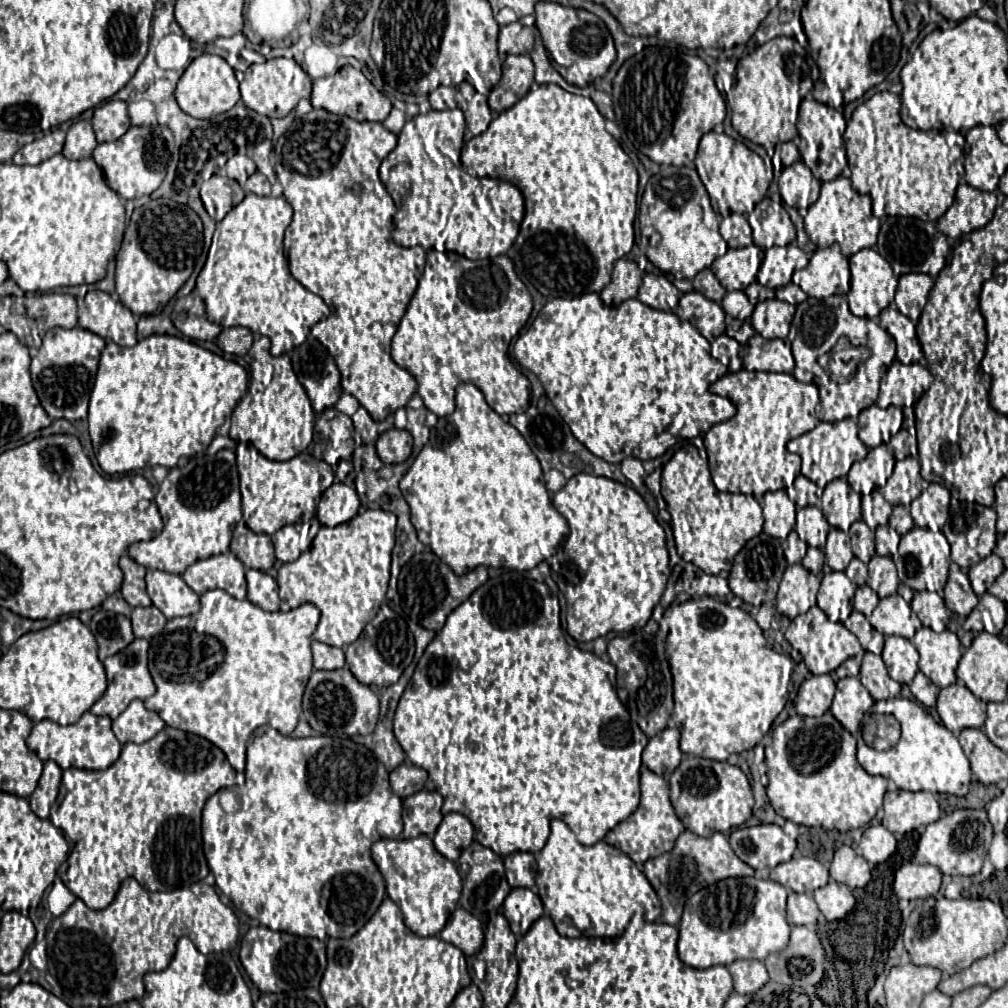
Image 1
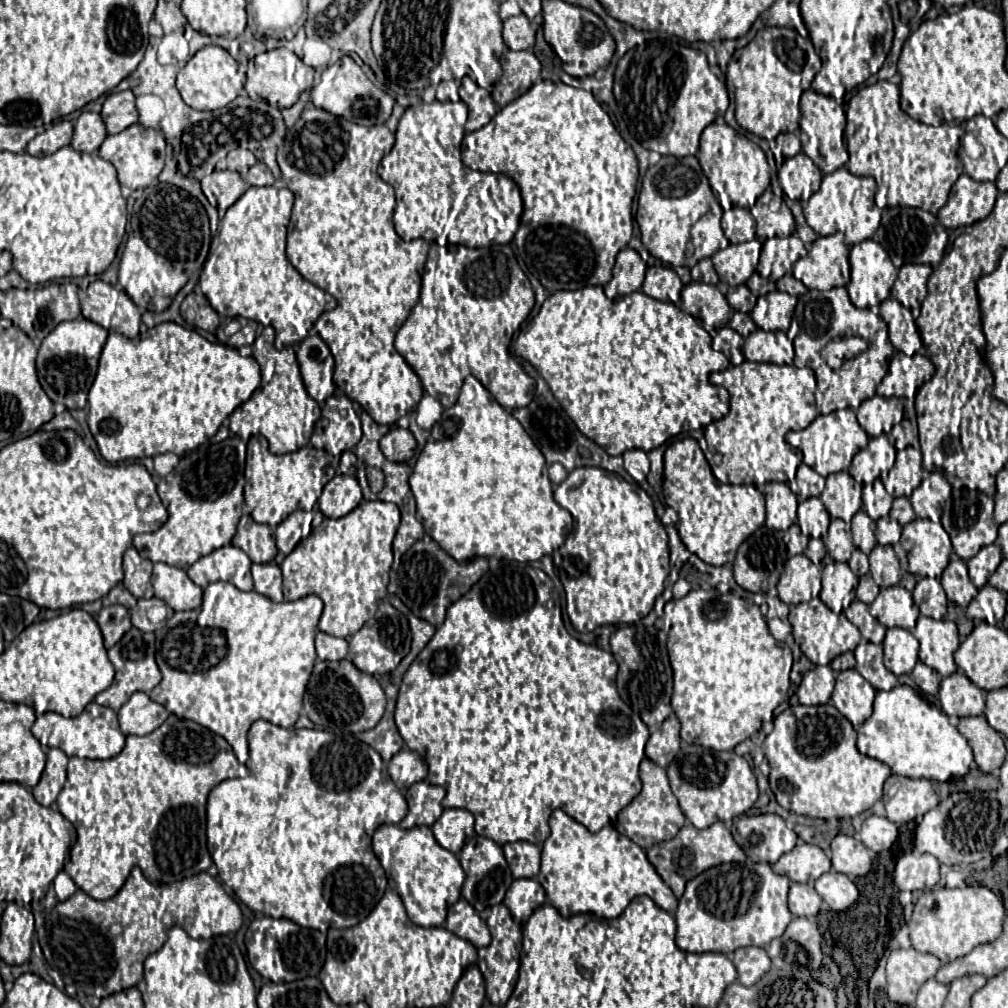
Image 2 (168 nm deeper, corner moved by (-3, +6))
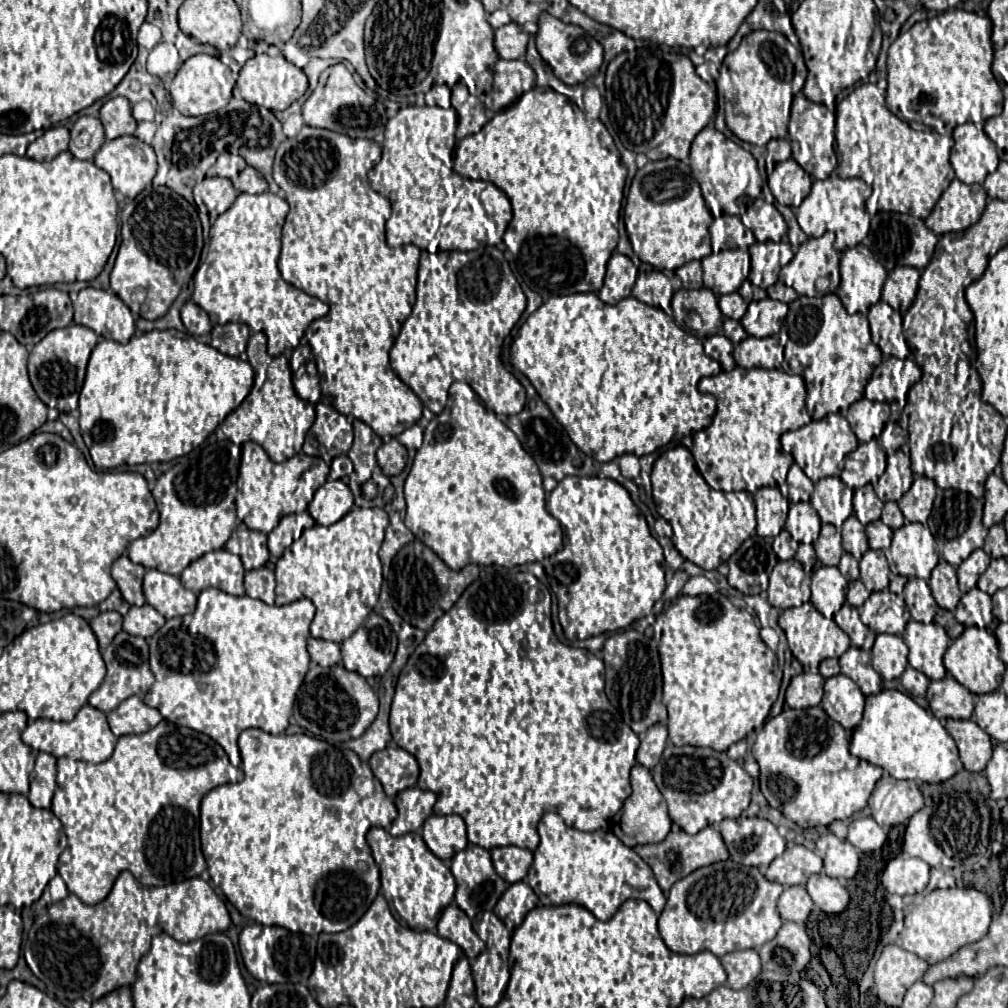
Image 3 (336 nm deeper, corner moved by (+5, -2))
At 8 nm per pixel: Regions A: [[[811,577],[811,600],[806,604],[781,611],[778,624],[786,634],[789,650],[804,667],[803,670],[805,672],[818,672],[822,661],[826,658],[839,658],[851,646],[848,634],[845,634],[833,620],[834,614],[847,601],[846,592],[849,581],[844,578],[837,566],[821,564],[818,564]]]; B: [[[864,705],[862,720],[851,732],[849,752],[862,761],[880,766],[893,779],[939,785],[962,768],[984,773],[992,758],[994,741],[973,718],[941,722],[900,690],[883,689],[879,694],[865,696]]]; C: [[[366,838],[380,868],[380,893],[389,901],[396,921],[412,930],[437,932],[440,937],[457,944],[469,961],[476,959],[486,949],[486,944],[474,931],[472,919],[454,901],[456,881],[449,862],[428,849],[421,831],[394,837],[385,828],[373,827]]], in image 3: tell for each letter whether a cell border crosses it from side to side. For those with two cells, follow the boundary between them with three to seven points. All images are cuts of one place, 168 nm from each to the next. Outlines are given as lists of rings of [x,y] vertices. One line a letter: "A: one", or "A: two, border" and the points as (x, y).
A: two, border (809, 602), (824, 616), (832, 619)
B: two, border (944, 722), (947, 733), (954, 740), (959, 754), (958, 758), (963, 767)
C: two, border (453, 901), (439, 915), (436, 922), (436, 931)

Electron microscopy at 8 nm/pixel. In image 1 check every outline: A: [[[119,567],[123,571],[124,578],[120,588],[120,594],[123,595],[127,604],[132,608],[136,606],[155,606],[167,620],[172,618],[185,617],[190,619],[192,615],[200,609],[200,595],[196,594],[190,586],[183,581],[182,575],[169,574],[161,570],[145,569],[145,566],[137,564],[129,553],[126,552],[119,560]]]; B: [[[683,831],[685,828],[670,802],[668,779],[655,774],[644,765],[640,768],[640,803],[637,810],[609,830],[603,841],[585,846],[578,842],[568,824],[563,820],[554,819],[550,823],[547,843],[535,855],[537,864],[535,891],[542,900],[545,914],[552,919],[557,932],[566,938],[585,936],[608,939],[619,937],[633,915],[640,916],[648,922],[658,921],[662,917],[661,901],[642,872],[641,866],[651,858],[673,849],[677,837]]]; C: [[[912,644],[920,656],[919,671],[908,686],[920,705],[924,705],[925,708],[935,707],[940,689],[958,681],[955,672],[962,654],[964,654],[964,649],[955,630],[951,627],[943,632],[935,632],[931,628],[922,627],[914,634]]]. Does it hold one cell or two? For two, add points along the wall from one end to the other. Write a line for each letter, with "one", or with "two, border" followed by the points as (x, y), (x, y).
A: two, border (146, 569), (144, 576), (145, 589), (152, 604)
B: two, border (603, 841), (618, 847), (640, 866)
C: two, border (919, 671), (930, 679), (940, 688)

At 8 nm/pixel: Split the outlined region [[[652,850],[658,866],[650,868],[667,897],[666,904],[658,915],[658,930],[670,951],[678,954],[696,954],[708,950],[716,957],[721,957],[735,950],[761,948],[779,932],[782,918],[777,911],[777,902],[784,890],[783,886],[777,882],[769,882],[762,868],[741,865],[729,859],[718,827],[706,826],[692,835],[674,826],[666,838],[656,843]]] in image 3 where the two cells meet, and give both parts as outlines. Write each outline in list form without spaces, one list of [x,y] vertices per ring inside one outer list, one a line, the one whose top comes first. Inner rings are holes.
[[[674,826],[666,838],[662,842],[656,843],[652,850],[654,850],[654,858],[656,858],[658,866],[650,866],[650,868],[652,868],[652,873],[654,873],[660,889],[665,894],[669,893],[675,882],[682,880],[694,870],[729,859],[724,839],[721,838],[719,829],[716,826],[706,826],[694,835],[687,834],[684,830]]]
[[[732,859],[698,868],[675,882],[666,894],[666,904],[657,920],[660,936],[670,951],[678,954],[708,950],[721,957],[735,950],[761,948],[782,926],[777,911],[782,887],[769,882],[762,868],[741,865]]]

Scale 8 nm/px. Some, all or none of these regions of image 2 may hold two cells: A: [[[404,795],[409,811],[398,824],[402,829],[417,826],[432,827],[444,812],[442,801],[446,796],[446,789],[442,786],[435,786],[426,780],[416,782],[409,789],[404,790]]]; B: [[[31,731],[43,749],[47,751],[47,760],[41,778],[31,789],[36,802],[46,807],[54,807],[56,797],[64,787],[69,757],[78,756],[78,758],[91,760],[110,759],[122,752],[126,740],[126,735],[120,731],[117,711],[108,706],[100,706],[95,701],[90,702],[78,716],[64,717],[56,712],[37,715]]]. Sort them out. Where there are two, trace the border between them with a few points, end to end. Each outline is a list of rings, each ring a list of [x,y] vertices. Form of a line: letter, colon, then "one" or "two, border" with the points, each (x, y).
A: one
B: two, border (46, 750), (50, 747), (58, 747), (69, 756)

